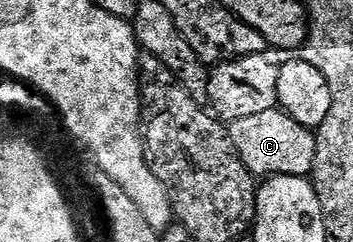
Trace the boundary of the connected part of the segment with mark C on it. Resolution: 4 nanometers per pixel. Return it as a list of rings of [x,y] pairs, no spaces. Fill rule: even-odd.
[[[278,108],[259,112],[256,116],[243,116],[243,120],[232,122],[228,131],[245,167],[254,176],[282,174],[304,178],[312,175],[317,156],[317,135],[284,110]]]

